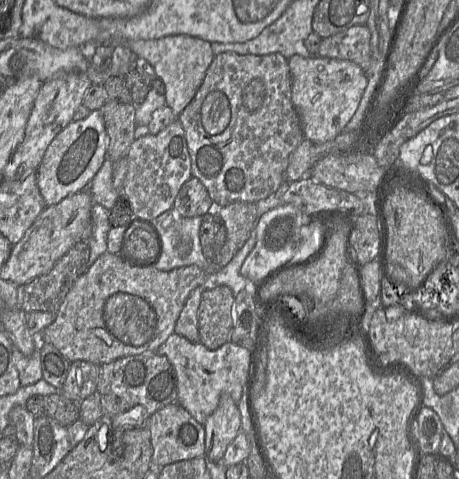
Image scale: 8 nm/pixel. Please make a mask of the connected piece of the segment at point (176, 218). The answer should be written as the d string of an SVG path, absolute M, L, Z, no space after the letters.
M173 207L151 221L161 242L161 252L154 265L156 268L162 271L189 265L207 268L208 259L200 242L202 219L200 216L183 217Z

